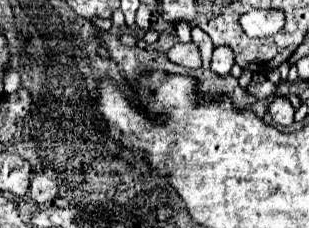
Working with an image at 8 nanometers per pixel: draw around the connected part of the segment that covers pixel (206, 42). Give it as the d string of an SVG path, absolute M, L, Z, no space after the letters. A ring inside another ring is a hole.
M191 29L191 35L193 35L193 43L195 43L195 45L199 47L199 51L201 51L203 69L209 69L211 53L213 53L213 43L211 43L211 39L209 39L201 29Z

